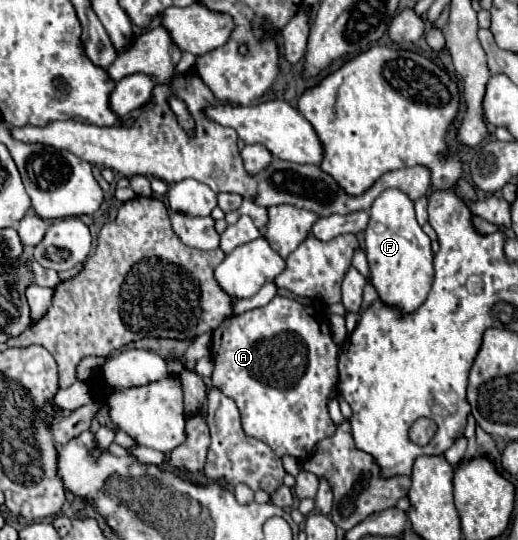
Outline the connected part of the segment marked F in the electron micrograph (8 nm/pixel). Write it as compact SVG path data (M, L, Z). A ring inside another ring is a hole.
M386 189L370 207L370 223L366 227L366 255L370 263L370 283L376 287L378 297L412 313L426 299L434 269L430 237L416 221L414 201L400 189Z

